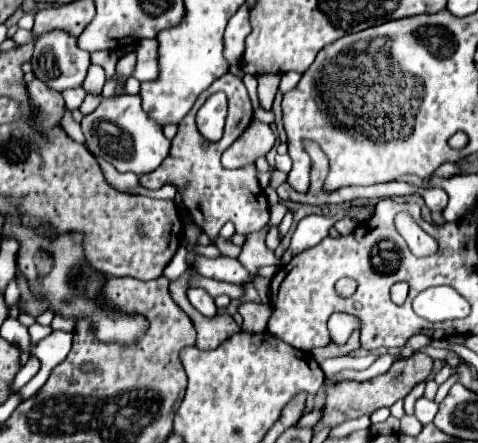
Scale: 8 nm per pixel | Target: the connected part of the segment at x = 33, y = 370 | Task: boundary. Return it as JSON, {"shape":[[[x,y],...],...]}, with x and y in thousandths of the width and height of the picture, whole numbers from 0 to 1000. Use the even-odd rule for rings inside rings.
{"shape":[[[63,806],[59,819],[38,837],[38,851],[29,851],[29,865],[25,865],[21,883],[33,887],[42,874],[50,874],[79,842],[79,833],[84,833],[84,815],[75,806]]]}

